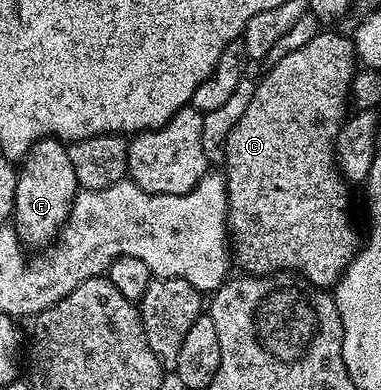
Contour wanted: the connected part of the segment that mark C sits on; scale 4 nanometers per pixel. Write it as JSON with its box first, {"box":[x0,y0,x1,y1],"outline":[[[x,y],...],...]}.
{"box":[223,32,359,288],"outline":[[[318,32],[314,38],[307,40],[307,44],[303,44],[303,48],[295,48],[295,52],[287,52],[287,56],[283,56],[283,60],[279,60],[279,64],[269,66],[266,69],[266,74],[259,78],[254,88],[254,96],[251,98],[251,102],[247,105],[247,108],[243,111],[238,122],[230,130],[230,134],[226,136],[224,146],[224,161],[223,161],[223,173],[225,175],[225,187],[227,188],[227,200],[229,201],[229,236],[231,239],[231,258],[235,263],[238,271],[244,272],[246,275],[251,274],[274,274],[277,270],[291,270],[294,274],[300,274],[301,277],[307,278],[311,284],[320,286],[322,288],[336,287],[337,283],[341,281],[341,278],[345,274],[345,269],[349,267],[350,260],[357,255],[359,249],[359,238],[357,242],[357,230],[353,227],[353,222],[349,219],[349,190],[344,178],[341,176],[341,171],[337,168],[337,159],[335,157],[335,147],[337,144],[337,132],[341,128],[341,123],[345,121],[347,117],[347,109],[345,110],[345,102],[347,106],[347,99],[350,97],[353,88],[353,75],[357,73],[359,69],[359,59],[357,57],[357,47],[352,37],[344,38],[341,34],[325,34],[325,32]]]}

